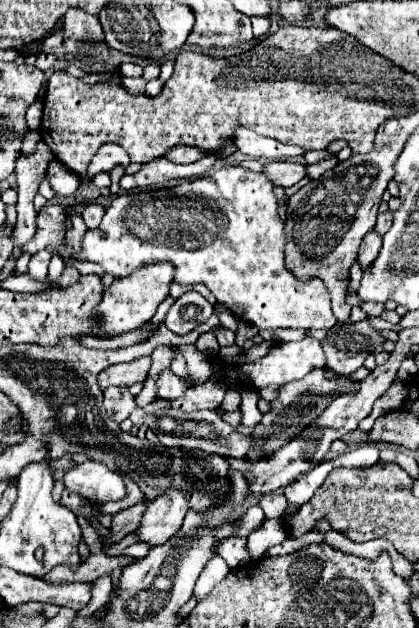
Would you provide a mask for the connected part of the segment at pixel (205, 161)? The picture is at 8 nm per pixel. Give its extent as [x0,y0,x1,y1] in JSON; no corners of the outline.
[120,155,216,189]

